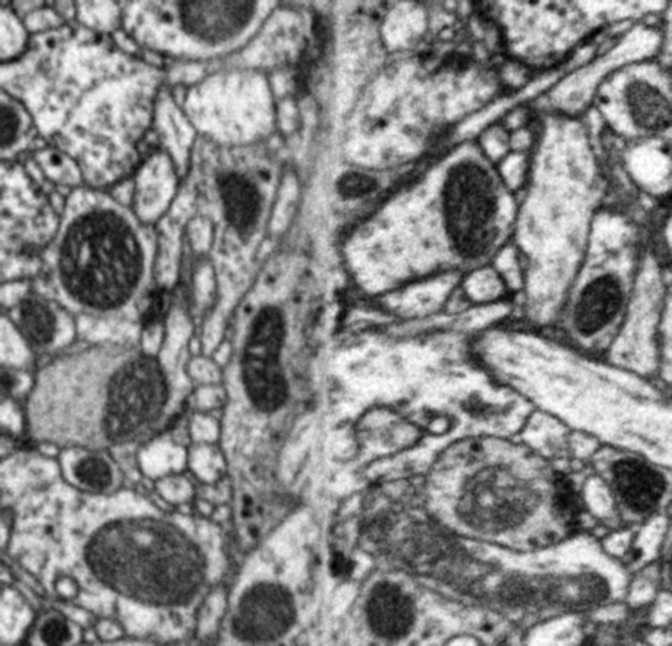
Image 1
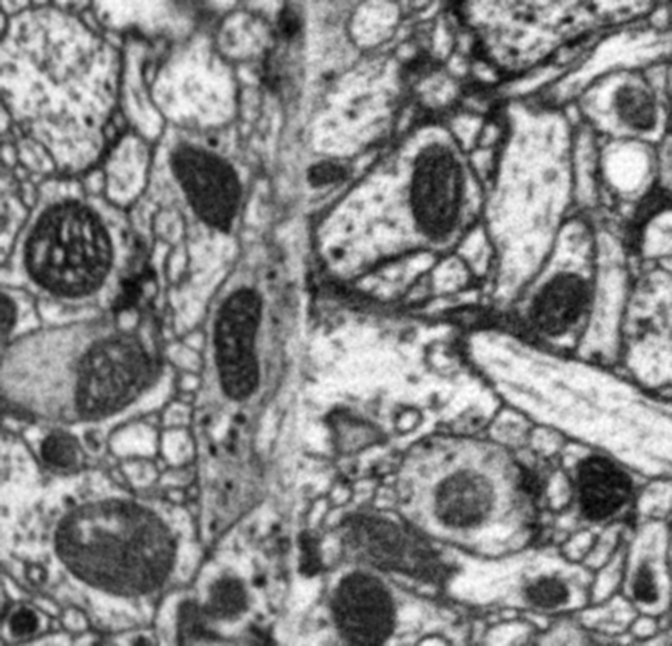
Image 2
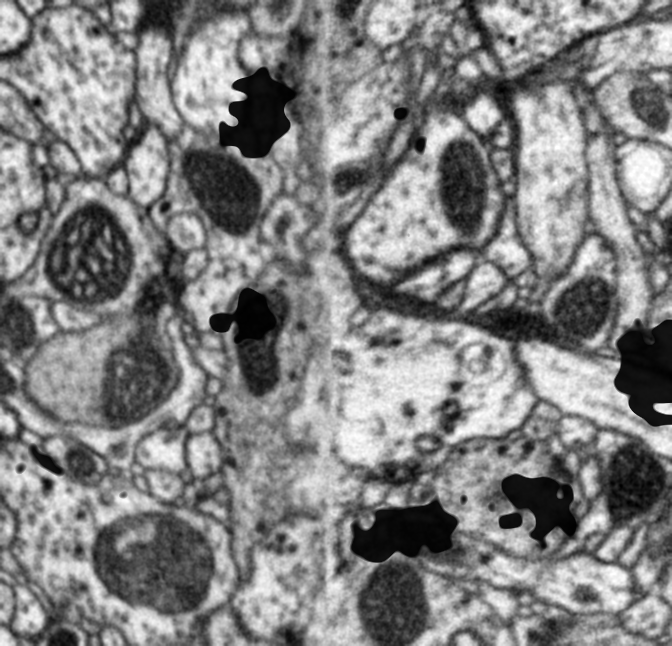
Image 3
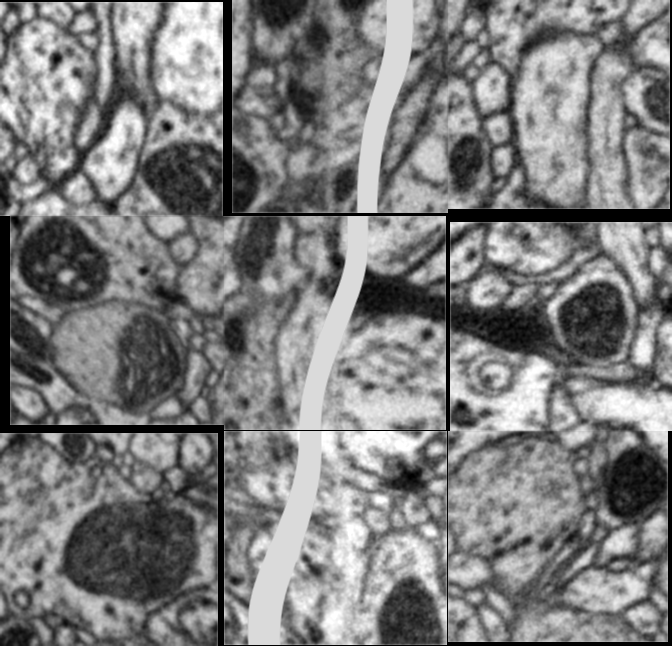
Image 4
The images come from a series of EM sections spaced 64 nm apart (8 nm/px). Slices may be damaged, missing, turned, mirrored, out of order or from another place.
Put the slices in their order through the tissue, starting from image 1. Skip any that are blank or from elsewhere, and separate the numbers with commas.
1, 2, 3, 4

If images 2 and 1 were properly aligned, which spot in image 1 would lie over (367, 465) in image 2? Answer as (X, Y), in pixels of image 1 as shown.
(397, 468)

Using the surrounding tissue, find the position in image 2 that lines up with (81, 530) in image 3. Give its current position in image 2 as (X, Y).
(44, 513)

